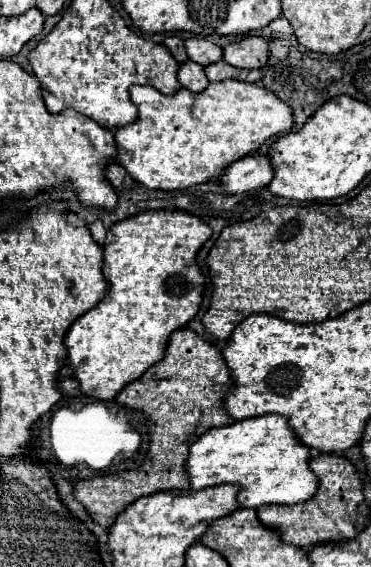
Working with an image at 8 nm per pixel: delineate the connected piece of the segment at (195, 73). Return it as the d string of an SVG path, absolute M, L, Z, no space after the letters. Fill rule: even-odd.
M191 60L179 66L179 82L183 88L187 88L191 92L203 92L209 86L209 80L207 80L203 68Z

